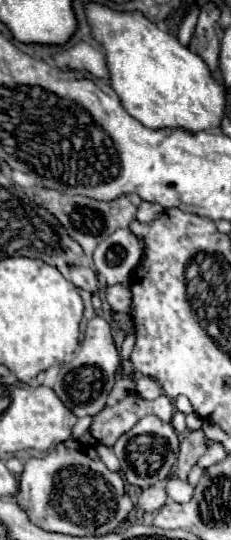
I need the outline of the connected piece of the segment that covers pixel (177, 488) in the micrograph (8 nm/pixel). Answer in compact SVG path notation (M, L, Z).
M170 476L168 482L166 482L166 492L176 502L188 502L192 498L194 488L188 482L178 480L178 476Z

